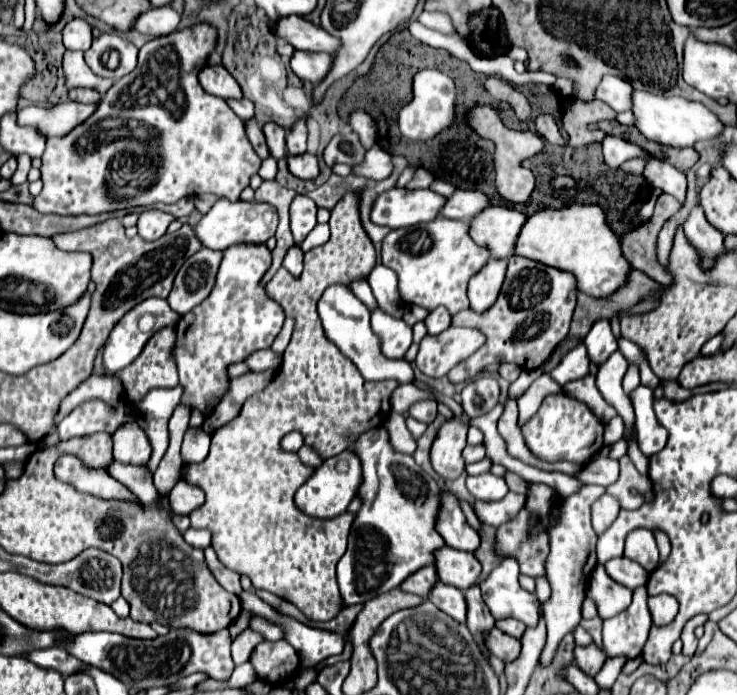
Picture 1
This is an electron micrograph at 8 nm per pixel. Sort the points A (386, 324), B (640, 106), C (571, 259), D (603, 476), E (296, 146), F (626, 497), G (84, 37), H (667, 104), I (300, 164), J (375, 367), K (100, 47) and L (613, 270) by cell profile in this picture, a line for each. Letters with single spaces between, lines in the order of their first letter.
A
B H
C L
D
E
F
G
I
J
K

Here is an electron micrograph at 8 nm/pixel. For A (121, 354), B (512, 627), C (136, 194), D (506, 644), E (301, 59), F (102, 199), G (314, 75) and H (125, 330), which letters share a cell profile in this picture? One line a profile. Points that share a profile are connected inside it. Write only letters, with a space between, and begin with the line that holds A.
A H
B
C F
D
E G

